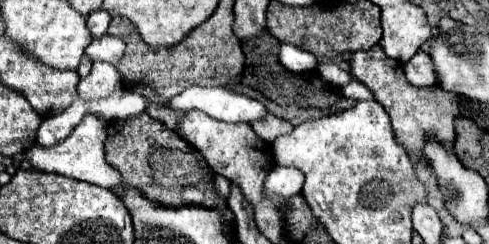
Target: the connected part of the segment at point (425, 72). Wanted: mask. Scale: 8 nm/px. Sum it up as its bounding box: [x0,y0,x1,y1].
[405,51,437,87]

